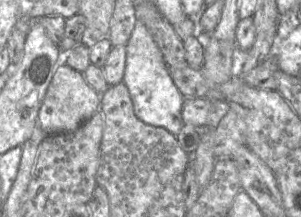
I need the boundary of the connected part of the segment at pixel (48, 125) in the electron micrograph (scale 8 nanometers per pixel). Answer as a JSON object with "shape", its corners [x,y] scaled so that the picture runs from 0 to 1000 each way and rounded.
{"shape":[[[199,290],[179,332],[126,521],[126,581],[159,622],[252,599],[332,502],[332,433],[282,369],[276,336]]]}

